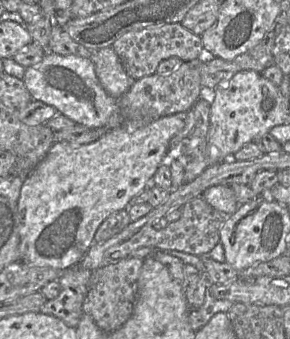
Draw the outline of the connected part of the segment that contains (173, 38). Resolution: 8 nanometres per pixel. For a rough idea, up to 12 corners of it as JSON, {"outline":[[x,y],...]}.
{"outline":[[181,23],[129,31],[112,47],[132,80],[160,62],[207,60]]}

